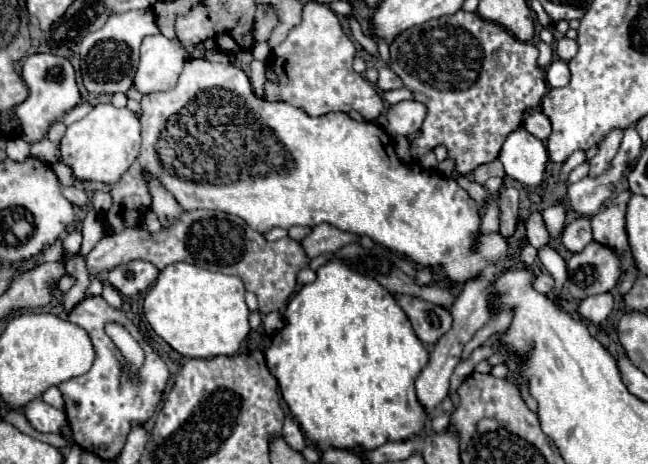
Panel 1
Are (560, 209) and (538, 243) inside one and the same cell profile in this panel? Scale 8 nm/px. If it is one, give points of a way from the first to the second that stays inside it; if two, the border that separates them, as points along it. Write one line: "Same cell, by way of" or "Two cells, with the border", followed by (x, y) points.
Two cells, with the border (541, 214), (545, 222), (545, 227), (548, 229), (550, 238)

